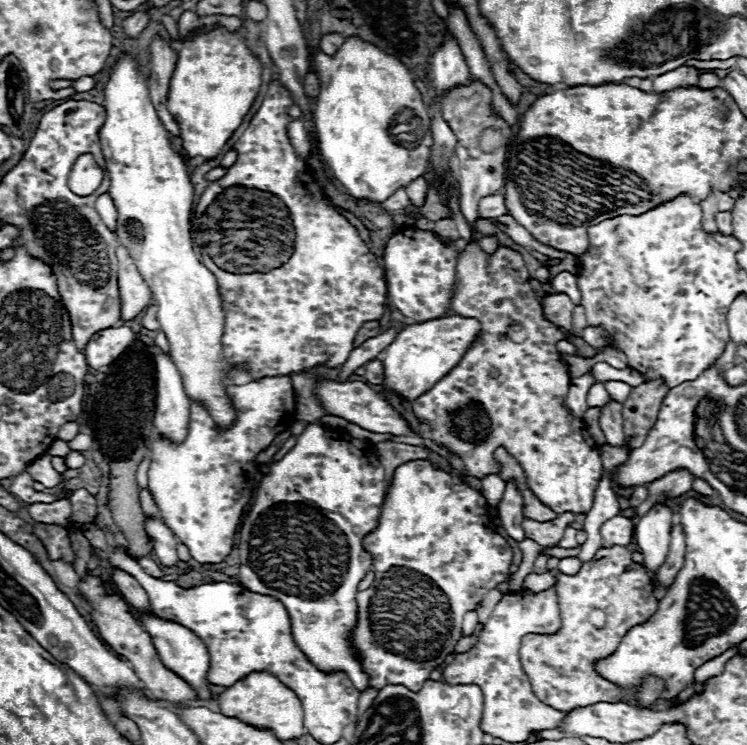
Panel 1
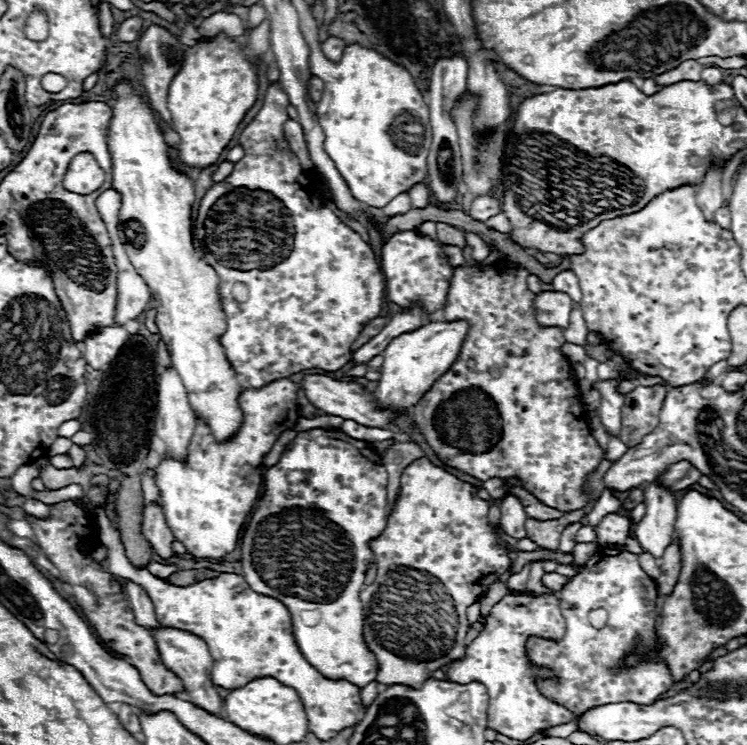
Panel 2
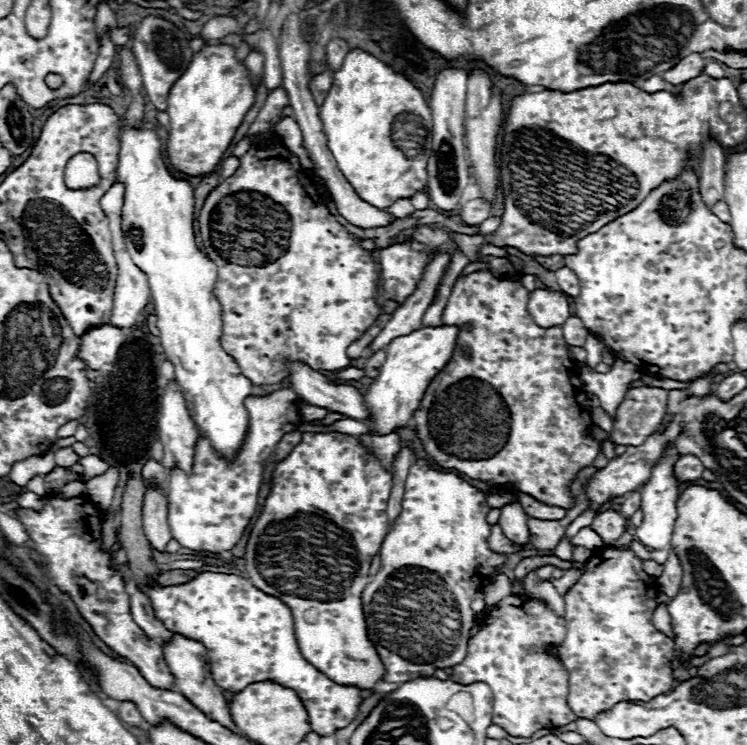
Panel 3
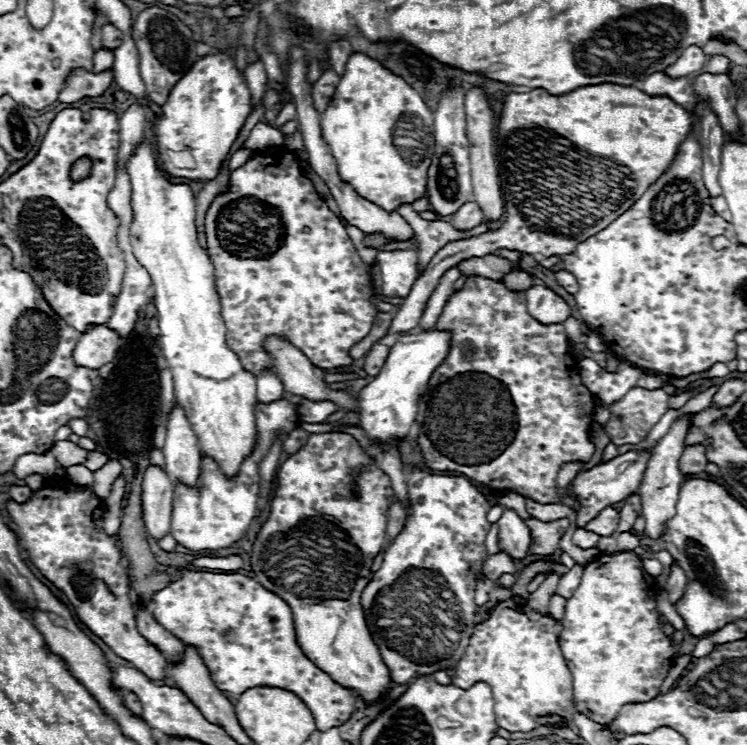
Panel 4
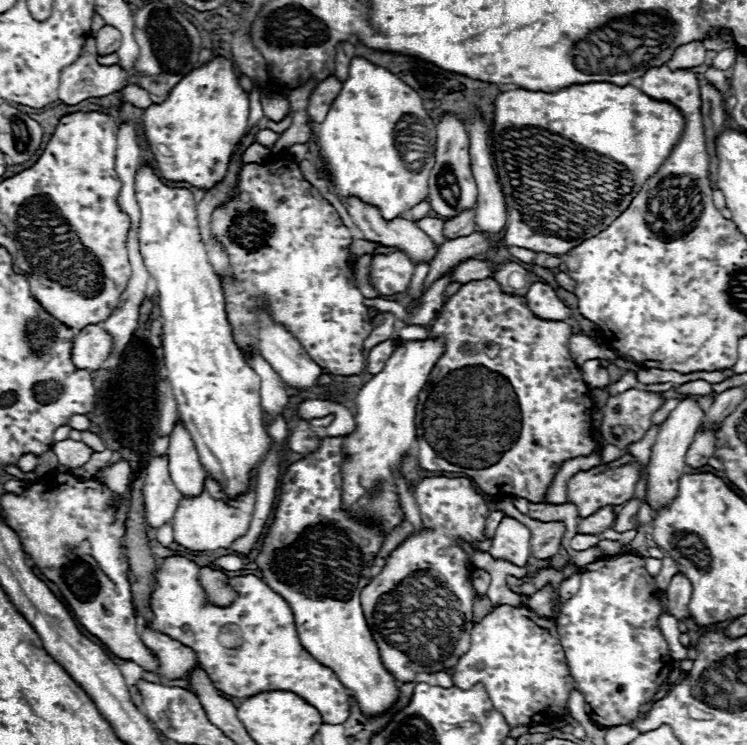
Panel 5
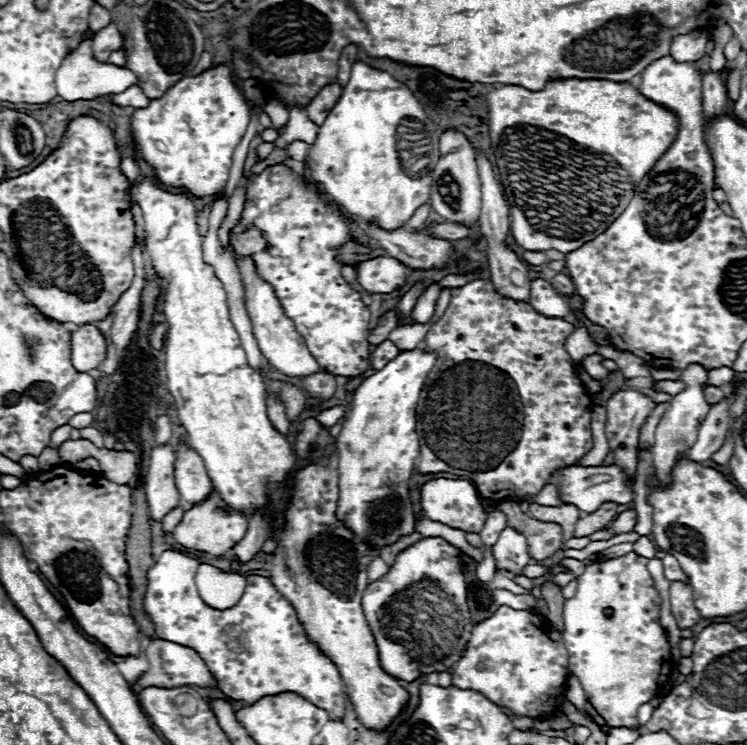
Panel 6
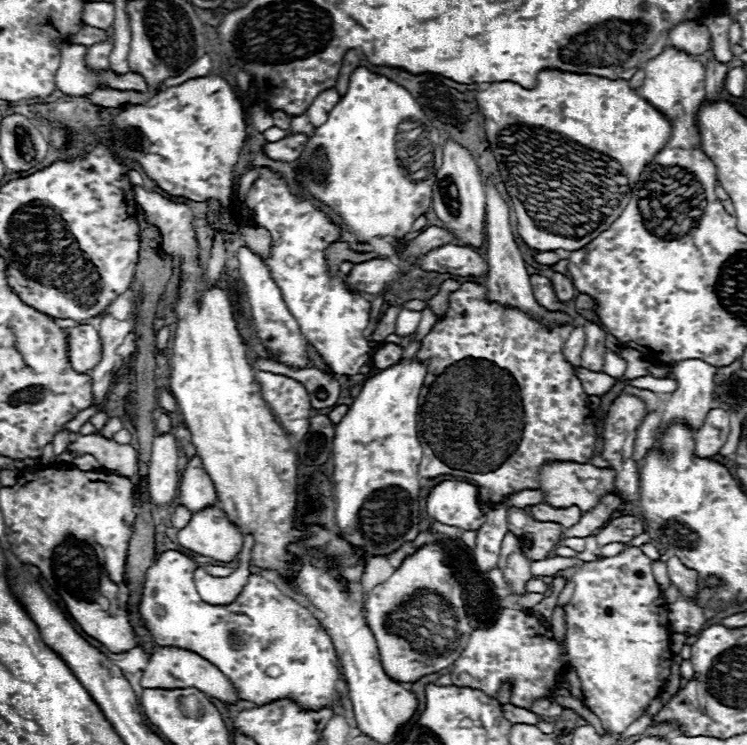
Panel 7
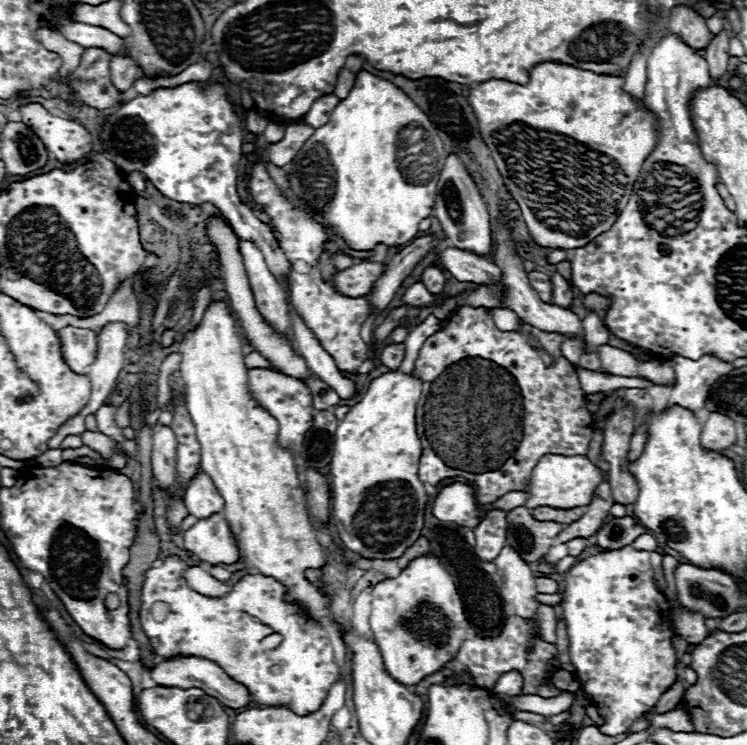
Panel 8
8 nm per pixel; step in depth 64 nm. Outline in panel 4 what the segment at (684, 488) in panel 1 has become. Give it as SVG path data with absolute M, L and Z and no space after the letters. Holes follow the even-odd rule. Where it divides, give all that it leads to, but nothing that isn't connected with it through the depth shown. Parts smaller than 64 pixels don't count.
M692 446L692 448L686 448L680 462L678 462L678 468L684 476L694 476L694 474L700 474L704 472L706 468L706 458L704 458L706 450L702 446Z

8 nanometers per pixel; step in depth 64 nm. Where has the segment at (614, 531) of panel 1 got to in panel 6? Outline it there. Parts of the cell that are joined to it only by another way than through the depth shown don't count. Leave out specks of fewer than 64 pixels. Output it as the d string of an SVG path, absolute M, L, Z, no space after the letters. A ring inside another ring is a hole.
M606 502L606 504L602 504L596 512L586 514L584 518L580 518L580 520L576 522L574 536L590 536L590 534L594 534L594 532L606 528L606 526L618 516L616 508L618 508L618 504Z

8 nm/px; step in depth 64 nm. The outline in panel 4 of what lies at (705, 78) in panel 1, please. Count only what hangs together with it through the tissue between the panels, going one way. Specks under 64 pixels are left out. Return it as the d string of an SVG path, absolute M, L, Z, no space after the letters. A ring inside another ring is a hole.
M710 56L704 64L704 72L710 72L710 74L726 74L728 72L728 66L730 62L724 58L724 56Z

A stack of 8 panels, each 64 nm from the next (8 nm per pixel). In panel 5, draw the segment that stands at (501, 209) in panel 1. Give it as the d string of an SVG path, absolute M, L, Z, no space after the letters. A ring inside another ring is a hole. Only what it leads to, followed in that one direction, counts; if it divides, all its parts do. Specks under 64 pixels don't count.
M468 208L464 212L460 212L458 216L446 220L446 238L460 238L460 236L468 236L472 232L478 232L478 224L476 224L476 210Z

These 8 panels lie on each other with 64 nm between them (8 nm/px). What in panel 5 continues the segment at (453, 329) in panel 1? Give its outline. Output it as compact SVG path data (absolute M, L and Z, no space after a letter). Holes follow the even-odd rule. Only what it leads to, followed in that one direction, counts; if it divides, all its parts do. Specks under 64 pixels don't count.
M444 338L398 342L384 370L378 372L370 382L366 382L356 396L356 432L344 438L344 450L350 454L350 458L342 464L342 502L358 516L374 516L376 520L380 520L384 532L390 532L404 520L390 470L400 470L402 454L410 450L410 444L416 436L414 418L418 394L422 392L430 370L436 366L442 354ZM378 478L386 480L386 484L380 494L372 496L370 490L374 486L374 480Z

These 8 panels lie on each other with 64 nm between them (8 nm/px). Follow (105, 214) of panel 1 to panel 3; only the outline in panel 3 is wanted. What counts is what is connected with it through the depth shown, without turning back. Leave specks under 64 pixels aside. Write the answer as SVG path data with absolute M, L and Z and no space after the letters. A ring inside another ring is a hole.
M114 184L102 198L100 198L100 208L106 214L110 224L118 224L120 226L120 212L124 206L124 186L122 184ZM114 238L114 256L118 264L118 280L110 324L128 328L151 301L150 288L146 276L134 266L126 246L118 238Z

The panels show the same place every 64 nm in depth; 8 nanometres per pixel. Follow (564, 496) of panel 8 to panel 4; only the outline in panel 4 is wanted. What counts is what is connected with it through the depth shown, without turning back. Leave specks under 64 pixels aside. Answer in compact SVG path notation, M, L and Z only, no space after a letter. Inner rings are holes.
M628 450L626 454L620 454L606 464L594 466L588 472L580 472L572 482L572 490L580 498L580 504L582 504L580 512L576 516L576 528L584 528L592 518L598 516L600 510L604 510L606 506L610 506L614 502L620 502L620 500L628 498L630 494L634 494L642 484L642 478L644 478L650 456L652 456L652 450L646 450L646 452Z

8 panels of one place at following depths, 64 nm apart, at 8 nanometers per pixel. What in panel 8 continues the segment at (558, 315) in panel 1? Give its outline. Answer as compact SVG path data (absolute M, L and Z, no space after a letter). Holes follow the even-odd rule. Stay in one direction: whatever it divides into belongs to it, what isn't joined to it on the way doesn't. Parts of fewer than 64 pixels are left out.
M528 272L528 280L532 288L538 292L538 298L546 304L552 304L552 282L548 274L542 272Z

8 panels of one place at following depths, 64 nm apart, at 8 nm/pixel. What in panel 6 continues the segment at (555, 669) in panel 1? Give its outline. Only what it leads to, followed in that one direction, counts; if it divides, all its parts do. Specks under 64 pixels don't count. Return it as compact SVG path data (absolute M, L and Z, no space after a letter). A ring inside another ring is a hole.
M630 552L612 560L594 560L586 564L584 574L580 574L578 590L572 600L564 602L562 620L562 642L568 650L568 670L578 678L588 704L604 718L596 720L600 726L626 726L638 724L636 712L644 702L650 702L660 688L668 682L674 668L674 658L670 654L670 644L666 640L664 628L660 626L660 594L654 588L654 580L646 570L648 558Z

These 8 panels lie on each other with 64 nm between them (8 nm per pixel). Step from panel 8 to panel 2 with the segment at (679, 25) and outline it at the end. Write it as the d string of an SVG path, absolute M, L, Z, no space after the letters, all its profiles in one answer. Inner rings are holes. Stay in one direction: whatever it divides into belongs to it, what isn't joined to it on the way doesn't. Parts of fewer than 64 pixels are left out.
M690 60L690 62L682 62L682 66L674 68L674 70L668 70L666 74L660 74L656 80L658 86L670 86L674 82L682 82L682 80L692 80L692 82L698 82L700 80L700 74L702 74L704 66L700 66L696 60Z

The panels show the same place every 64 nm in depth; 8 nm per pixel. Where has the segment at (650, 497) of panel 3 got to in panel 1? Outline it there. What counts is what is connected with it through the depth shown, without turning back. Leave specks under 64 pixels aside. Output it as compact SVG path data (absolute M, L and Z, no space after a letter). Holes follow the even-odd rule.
M654 504L646 516L642 516L634 526L634 542L644 556L644 570L652 578L654 596L658 600L666 596L666 588L656 582L658 570L668 556L670 544L670 528L672 528L672 510L664 504Z

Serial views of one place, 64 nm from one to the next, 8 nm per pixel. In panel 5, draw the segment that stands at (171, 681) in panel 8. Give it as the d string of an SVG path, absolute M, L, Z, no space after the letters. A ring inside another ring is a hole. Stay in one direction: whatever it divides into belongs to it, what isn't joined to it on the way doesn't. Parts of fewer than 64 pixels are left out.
M150 626L142 628L142 642L160 658L158 674L170 680L184 678L186 672L198 662L194 650Z

